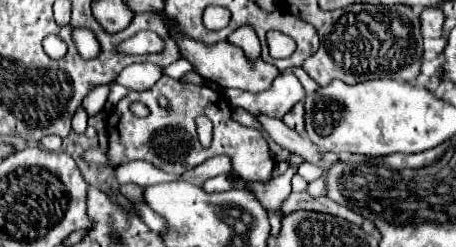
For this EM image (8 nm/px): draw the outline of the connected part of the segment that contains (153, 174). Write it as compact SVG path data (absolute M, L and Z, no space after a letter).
M127 162L121 164L119 170L113 170L113 176L119 184L137 184L137 186L149 186L149 184L161 184L171 180L183 180L179 174L167 174L159 168L155 168L149 162Z

